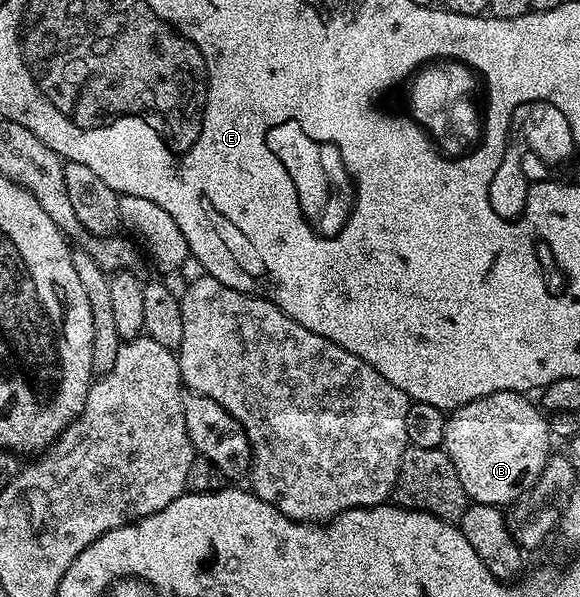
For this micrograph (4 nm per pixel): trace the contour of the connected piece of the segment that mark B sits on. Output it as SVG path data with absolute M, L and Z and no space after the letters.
M493 392L484 398L461 404L446 416L441 447L448 454L452 466L456 466L456 474L460 474L460 486L464 486L467 497L473 503L513 505L529 488L536 486L546 461L550 459L552 433L547 417L540 411L537 403L529 404L526 400L529 399L520 392Z

